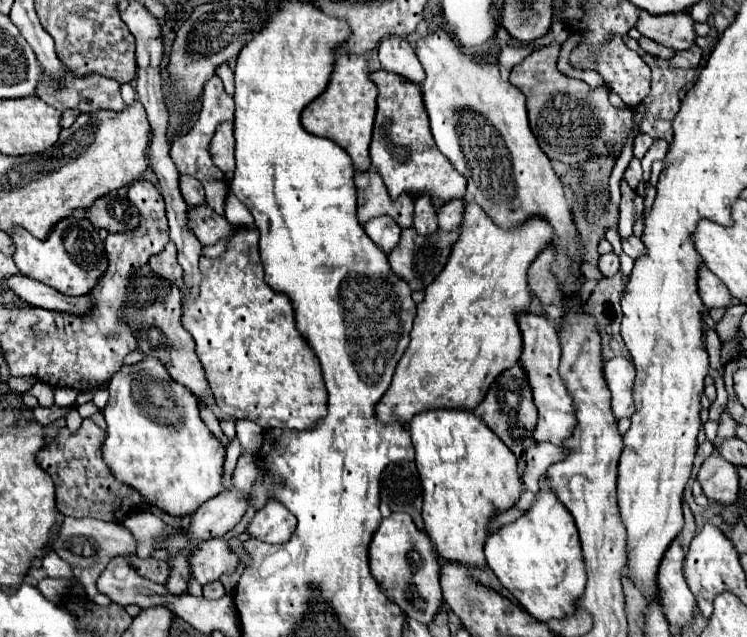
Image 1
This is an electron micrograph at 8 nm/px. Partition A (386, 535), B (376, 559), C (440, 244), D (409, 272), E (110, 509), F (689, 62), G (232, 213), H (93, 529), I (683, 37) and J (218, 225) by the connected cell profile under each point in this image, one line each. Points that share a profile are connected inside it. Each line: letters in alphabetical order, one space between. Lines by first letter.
A B
C D
E
F
G
H
I
J

